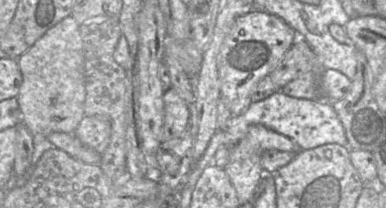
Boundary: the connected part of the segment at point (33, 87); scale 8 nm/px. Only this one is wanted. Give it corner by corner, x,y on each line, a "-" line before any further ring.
68,16
51,27
24,54
17,58
22,74
22,84
17,102
22,112
21,123
32,135
48,136
52,132
73,133
84,118
86,98
84,52
79,25
72,16

